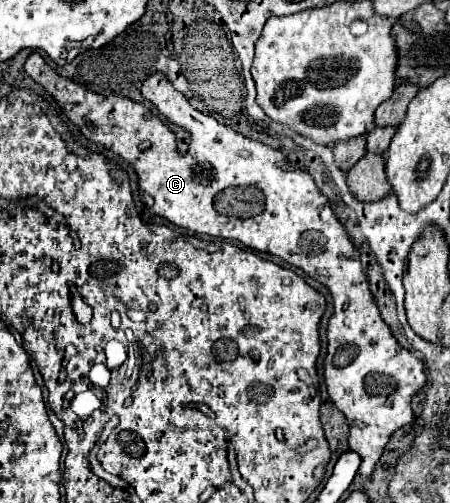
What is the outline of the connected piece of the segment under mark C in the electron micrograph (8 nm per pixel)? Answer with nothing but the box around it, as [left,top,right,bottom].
[24,52,426,478]

